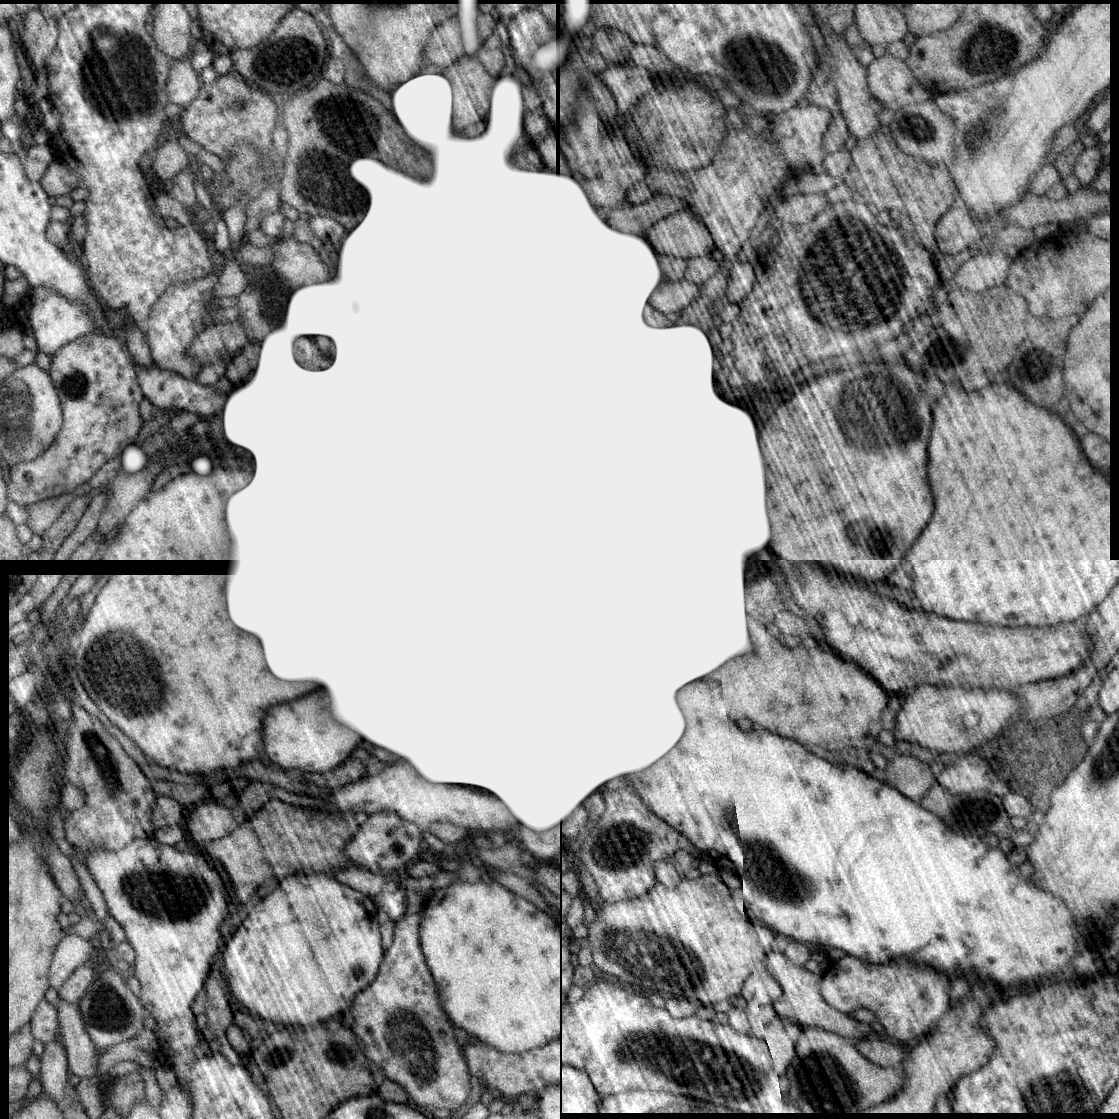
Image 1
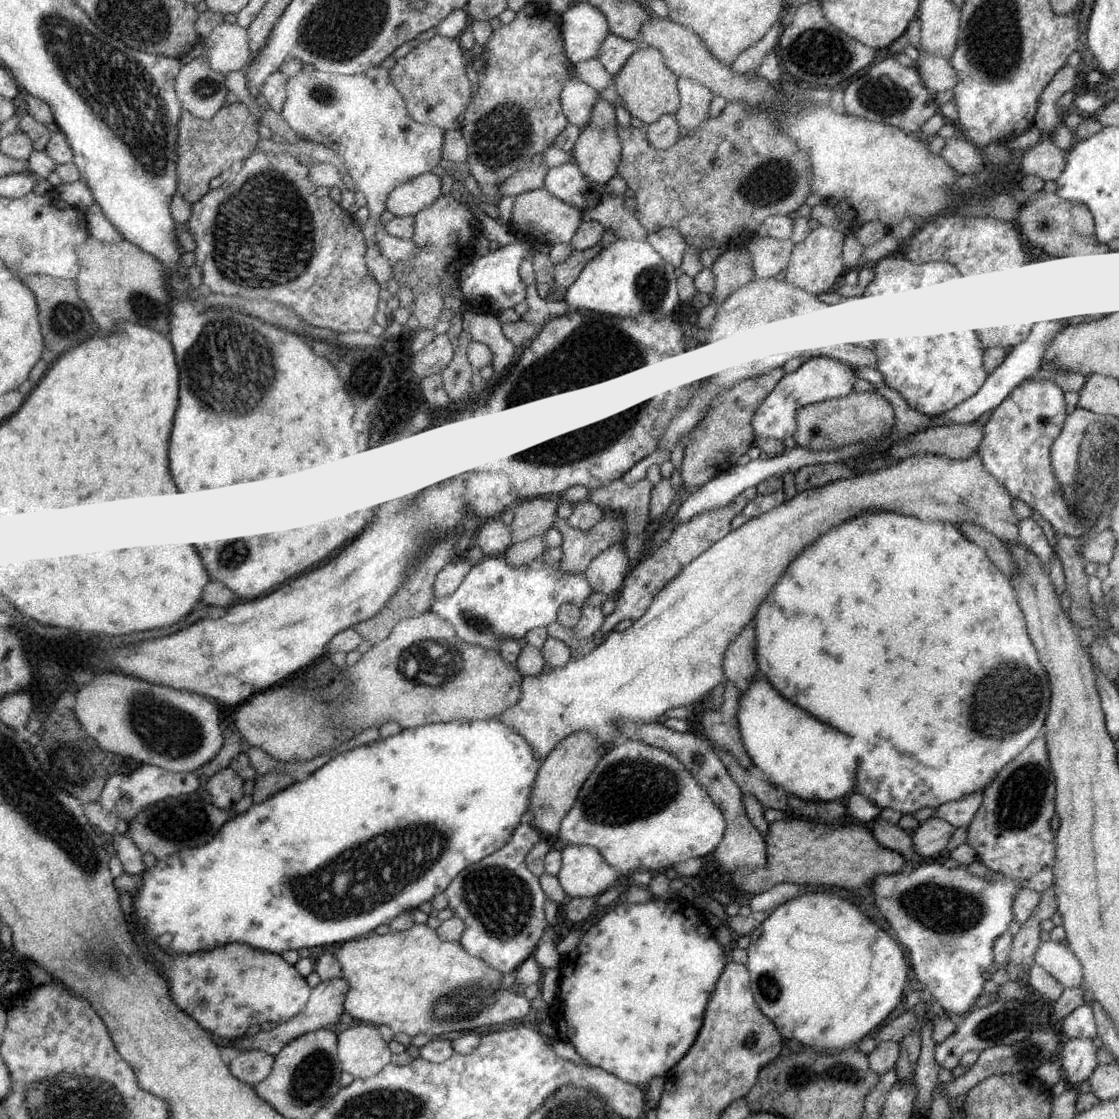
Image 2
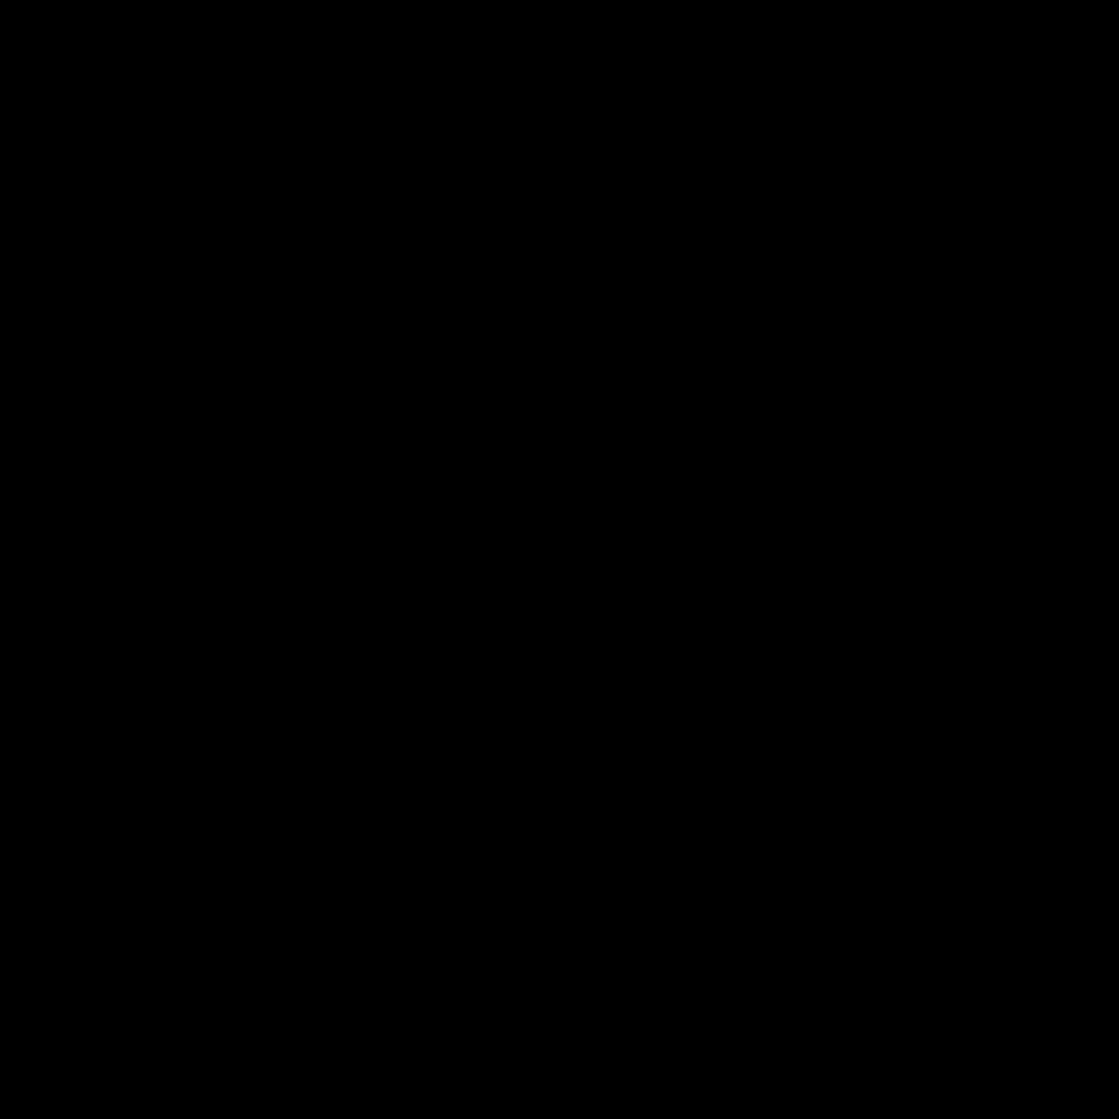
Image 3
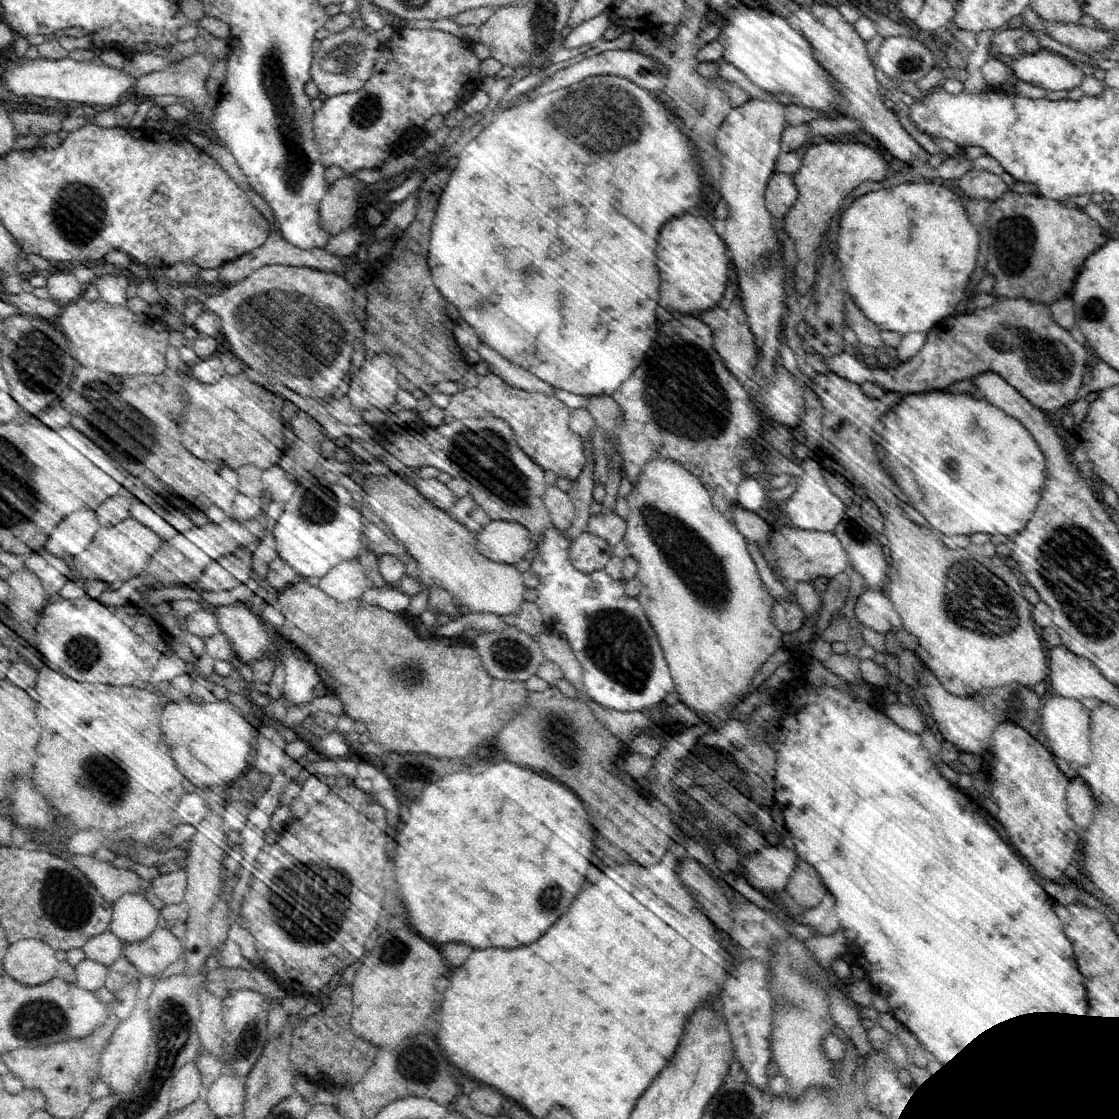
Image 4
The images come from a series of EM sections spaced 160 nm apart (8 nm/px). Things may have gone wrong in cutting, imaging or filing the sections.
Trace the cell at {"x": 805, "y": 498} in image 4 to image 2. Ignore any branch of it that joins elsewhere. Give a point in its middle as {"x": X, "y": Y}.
{"x": 584, "y": 872}

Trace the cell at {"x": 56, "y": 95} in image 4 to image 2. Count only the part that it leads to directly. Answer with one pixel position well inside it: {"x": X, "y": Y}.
{"x": 1112, "y": 26}

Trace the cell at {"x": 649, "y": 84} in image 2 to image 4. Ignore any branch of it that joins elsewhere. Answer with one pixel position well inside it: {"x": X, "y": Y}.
{"x": 120, "y": 553}

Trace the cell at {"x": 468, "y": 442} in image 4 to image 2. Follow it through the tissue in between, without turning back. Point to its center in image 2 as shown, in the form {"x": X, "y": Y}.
{"x": 724, "y": 436}

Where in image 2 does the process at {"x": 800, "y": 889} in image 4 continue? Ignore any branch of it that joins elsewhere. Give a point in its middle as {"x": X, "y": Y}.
{"x": 227, "y": 788}

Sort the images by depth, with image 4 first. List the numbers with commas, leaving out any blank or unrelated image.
4, 1, 2

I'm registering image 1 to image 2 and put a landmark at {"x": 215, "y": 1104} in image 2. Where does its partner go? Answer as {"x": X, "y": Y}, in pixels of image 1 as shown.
{"x": 913, "y": 1096}

